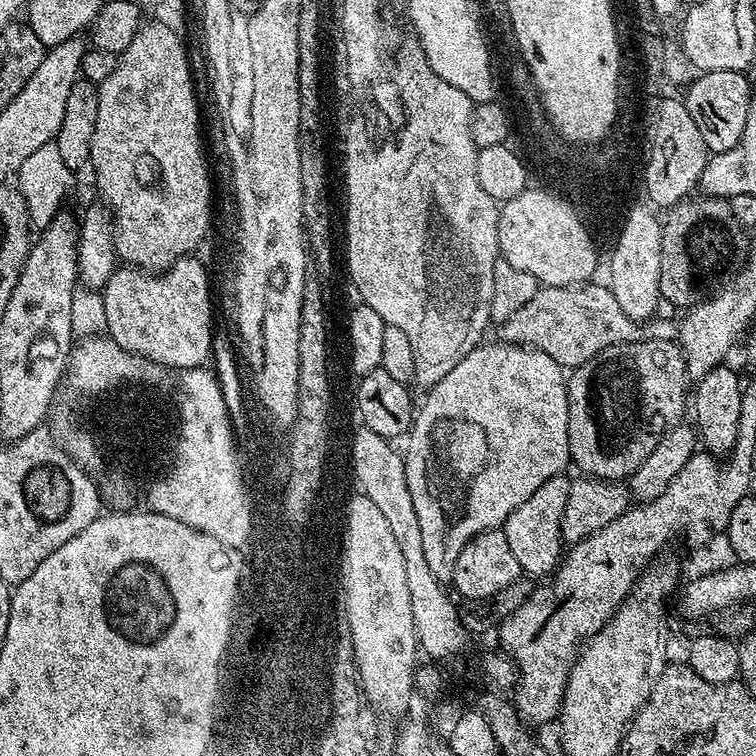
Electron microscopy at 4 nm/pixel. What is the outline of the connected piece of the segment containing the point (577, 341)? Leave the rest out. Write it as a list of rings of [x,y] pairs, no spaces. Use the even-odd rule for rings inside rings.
[[[589,282],[570,287],[542,286],[513,317],[501,325],[503,341],[542,350],[563,368],[584,364],[603,349],[635,341],[679,341],[680,325],[676,320],[658,319],[637,322],[626,317],[615,301],[611,287]]]

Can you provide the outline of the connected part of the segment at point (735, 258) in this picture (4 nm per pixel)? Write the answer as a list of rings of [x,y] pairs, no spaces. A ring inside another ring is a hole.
[[[707,194],[701,195],[697,198],[685,198],[676,205],[675,208],[671,209],[667,213],[668,221],[665,219],[662,224],[662,231],[660,233],[660,249],[662,250],[662,274],[660,275],[660,298],[668,304],[672,305],[677,310],[687,310],[693,308],[695,304],[700,303],[701,300],[705,299],[717,286],[723,285],[725,281],[729,279],[733,274],[740,271],[741,268],[745,267],[746,261],[749,259],[748,256],[748,236],[749,233],[739,224],[736,220],[736,215],[733,214],[727,199],[719,196],[709,196]]]

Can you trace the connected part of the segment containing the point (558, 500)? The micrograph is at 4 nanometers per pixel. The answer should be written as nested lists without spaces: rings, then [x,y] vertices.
[[[567,475],[554,476],[543,482],[526,502],[505,518],[502,530],[506,534],[506,542],[510,542],[510,551],[525,577],[548,578],[560,567],[562,553],[566,548],[564,539],[560,537],[562,510],[566,510],[566,498],[570,498],[571,485],[572,480]]]

